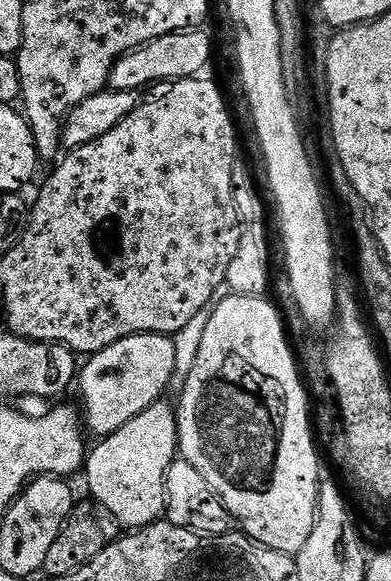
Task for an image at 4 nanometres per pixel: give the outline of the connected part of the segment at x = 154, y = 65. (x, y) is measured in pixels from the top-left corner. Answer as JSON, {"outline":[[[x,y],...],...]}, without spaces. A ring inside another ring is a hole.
{"outline":[[[205,30],[178,31],[175,35],[165,35],[154,39],[127,55],[121,55],[114,63],[108,84],[109,90],[141,92],[141,87],[149,83],[169,84],[179,79],[192,79],[203,74],[210,63],[210,39]]]}

